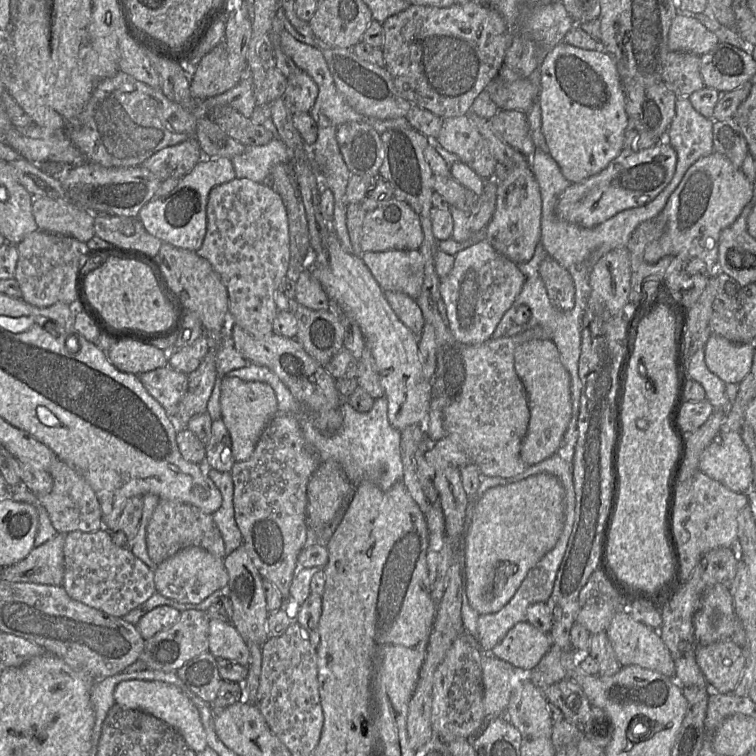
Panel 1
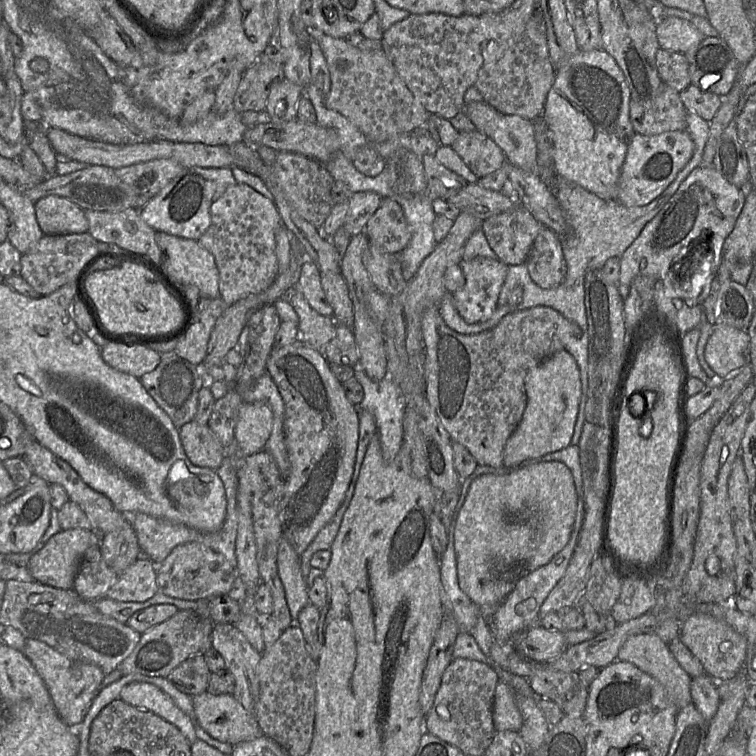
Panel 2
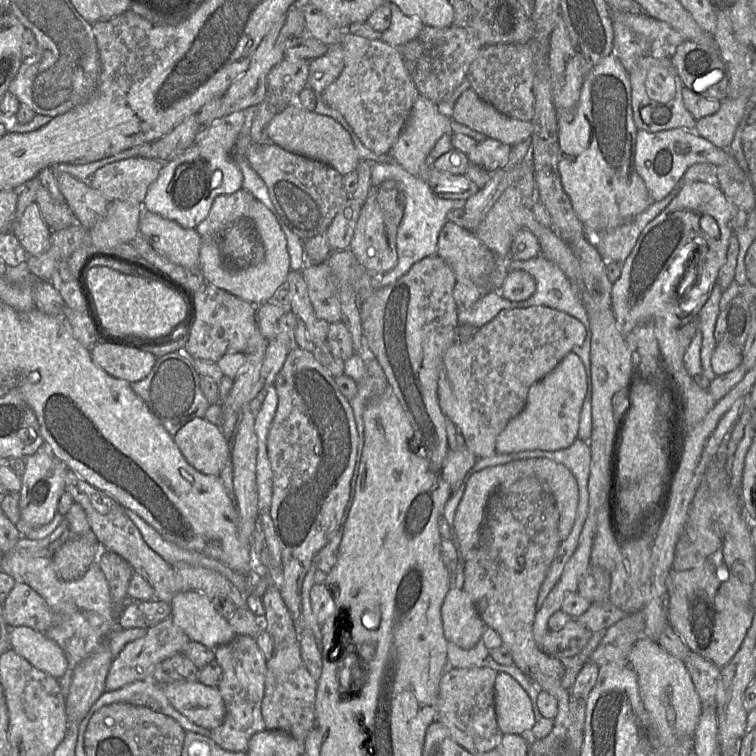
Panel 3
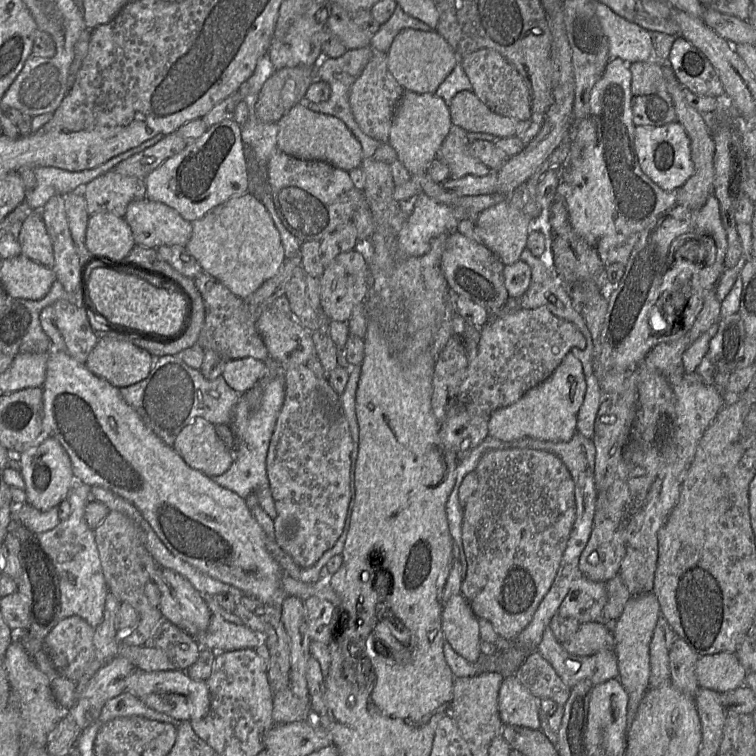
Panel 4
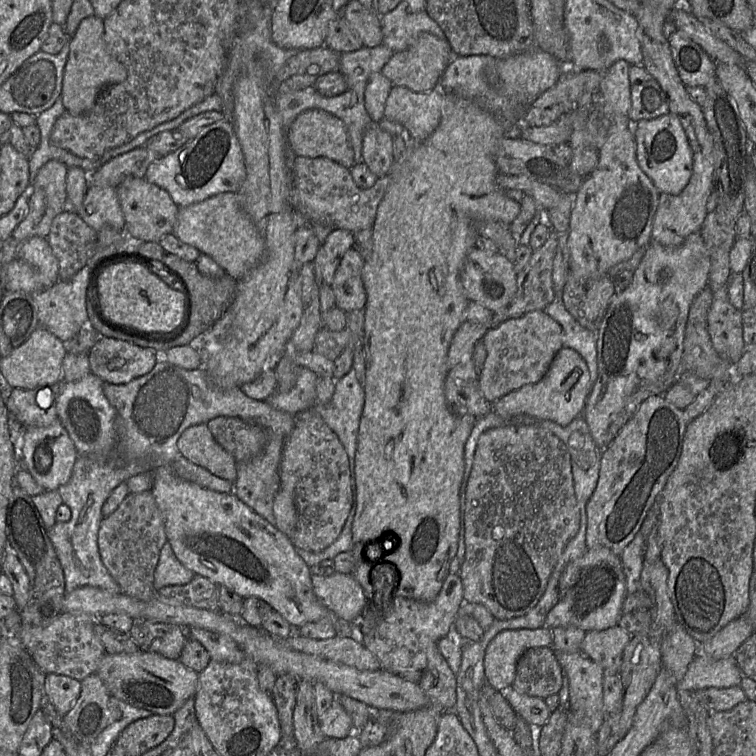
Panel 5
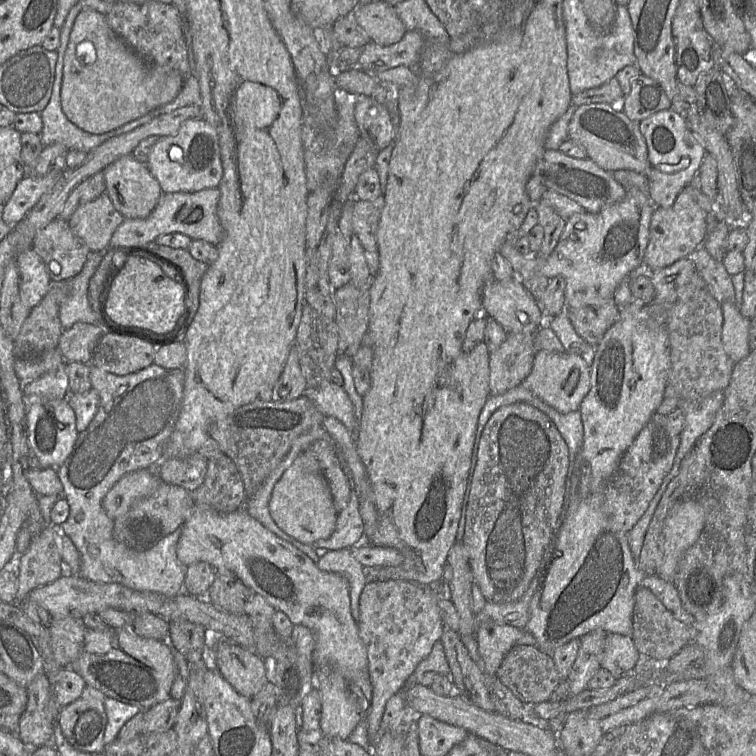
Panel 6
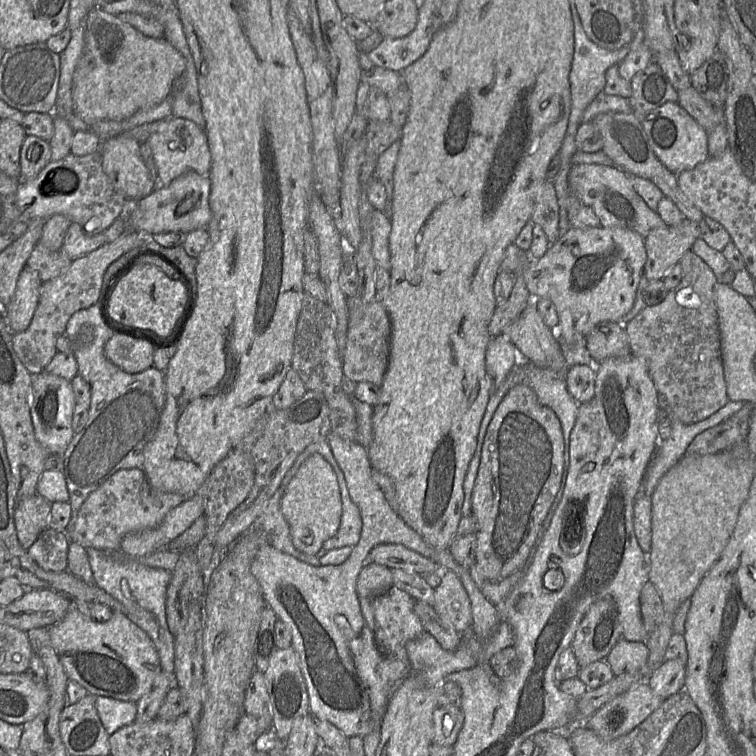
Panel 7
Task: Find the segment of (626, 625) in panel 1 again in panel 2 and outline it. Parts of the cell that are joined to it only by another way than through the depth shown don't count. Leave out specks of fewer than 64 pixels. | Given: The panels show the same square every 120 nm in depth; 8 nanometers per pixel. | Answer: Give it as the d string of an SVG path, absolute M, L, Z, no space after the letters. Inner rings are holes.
M637 634L629 637L621 646L617 660L628 662L655 678L664 687L668 700L676 706L678 710L692 702L691 696L691 677L679 665L668 645L663 642L656 634Z

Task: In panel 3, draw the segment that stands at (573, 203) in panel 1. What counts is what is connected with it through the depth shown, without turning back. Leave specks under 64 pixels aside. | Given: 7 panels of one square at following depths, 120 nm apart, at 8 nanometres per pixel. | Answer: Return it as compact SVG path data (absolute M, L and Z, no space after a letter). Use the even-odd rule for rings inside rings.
M674 128L658 132L637 131L634 165L654 201L665 198L682 179L687 169L699 163L728 169L740 168L729 149L714 146L694 130Z

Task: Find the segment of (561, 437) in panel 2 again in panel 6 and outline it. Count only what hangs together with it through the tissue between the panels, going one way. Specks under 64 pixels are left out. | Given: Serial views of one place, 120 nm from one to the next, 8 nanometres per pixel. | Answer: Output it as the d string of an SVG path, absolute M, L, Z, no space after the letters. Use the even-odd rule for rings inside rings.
M539 351L536 352L531 373L521 384L546 404L566 414L578 410L588 394L591 387L591 367L577 354Z

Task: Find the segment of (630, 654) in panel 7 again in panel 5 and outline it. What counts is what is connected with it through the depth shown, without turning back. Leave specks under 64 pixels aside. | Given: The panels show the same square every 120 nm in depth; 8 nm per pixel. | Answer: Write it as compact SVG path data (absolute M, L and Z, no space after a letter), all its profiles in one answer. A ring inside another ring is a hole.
M619 625L600 631L590 631L580 646L580 652L600 665L606 673L617 673L623 651L631 636Z

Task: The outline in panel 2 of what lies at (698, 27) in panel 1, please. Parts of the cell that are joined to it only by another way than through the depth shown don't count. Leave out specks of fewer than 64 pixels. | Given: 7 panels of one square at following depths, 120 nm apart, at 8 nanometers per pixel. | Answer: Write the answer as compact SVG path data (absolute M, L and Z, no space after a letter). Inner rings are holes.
M663 17L657 21L656 37L660 49L684 54L705 36L685 19Z

